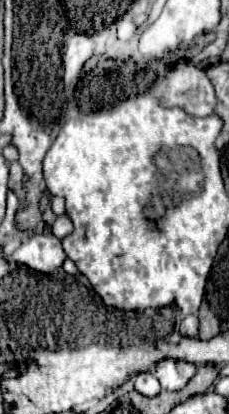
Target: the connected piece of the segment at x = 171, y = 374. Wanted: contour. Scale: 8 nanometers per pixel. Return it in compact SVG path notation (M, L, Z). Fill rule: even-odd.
M159 359L159 367L155 367L155 377L159 379L163 389L177 391L187 385L195 371L197 367L193 363L183 363L179 359Z

